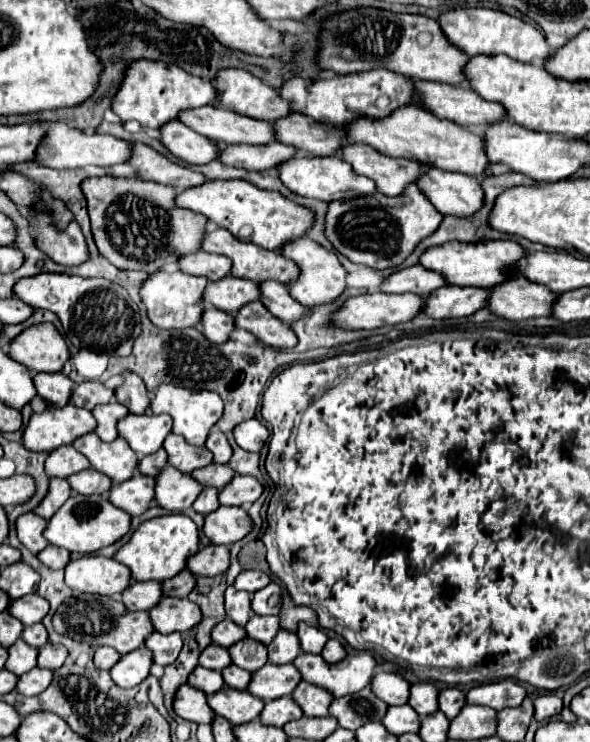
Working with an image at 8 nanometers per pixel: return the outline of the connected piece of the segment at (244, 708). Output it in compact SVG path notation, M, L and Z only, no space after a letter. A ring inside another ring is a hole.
M225 687L213 697L209 697L209 707L217 715L225 717L231 725L241 725L241 723L255 721L263 711L265 701L253 697L249 691L237 691Z

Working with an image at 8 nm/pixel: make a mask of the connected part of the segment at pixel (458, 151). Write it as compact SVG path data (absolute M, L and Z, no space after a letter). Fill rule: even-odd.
M407 105L405 109L393 111L385 119L369 119L361 117L347 125L349 129L349 143L365 143L379 153L385 153L389 157L405 157L413 161L421 161L427 167L437 167L443 171L455 171L473 175L477 179L489 175L491 161L485 153L485 139L461 125L455 125L453 121L439 119L421 105Z

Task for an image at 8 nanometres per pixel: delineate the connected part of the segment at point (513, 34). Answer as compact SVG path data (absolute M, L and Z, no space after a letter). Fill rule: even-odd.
M455 9L449 13L443 13L439 19L441 29L445 31L447 39L457 45L461 51L465 51L469 57L473 55L509 55L511 59L517 59L521 63L533 63L541 61L545 63L549 55L553 55L553 49L547 45L545 35L531 23L525 23L519 17L511 17L503 11L495 9Z

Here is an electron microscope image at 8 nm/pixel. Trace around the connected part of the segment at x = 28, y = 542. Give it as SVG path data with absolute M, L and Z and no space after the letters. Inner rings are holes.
M27 513L17 519L19 541L35 555L41 553L41 549L49 547L49 541L43 537L45 525L47 525L47 521L43 517L37 517L35 513Z

